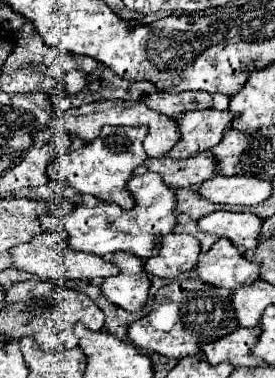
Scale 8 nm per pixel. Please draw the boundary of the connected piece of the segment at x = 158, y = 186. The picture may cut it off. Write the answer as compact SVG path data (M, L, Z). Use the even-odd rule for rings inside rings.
M145 173L145 175L135 175L127 183L131 195L135 197L135 209L125 211L119 205L113 203L101 203L97 207L85 207L79 205L73 213L65 217L55 217L55 215L43 215L41 217L41 227L49 231L57 229L67 229L69 231L69 245L77 251L93 253L93 255L113 255L117 251L127 251L135 253L141 259L149 259L153 255L159 255L159 243L161 237L167 233L173 233L177 225L175 217L175 205L177 205L177 195L175 189L165 185L161 175L157 173Z

